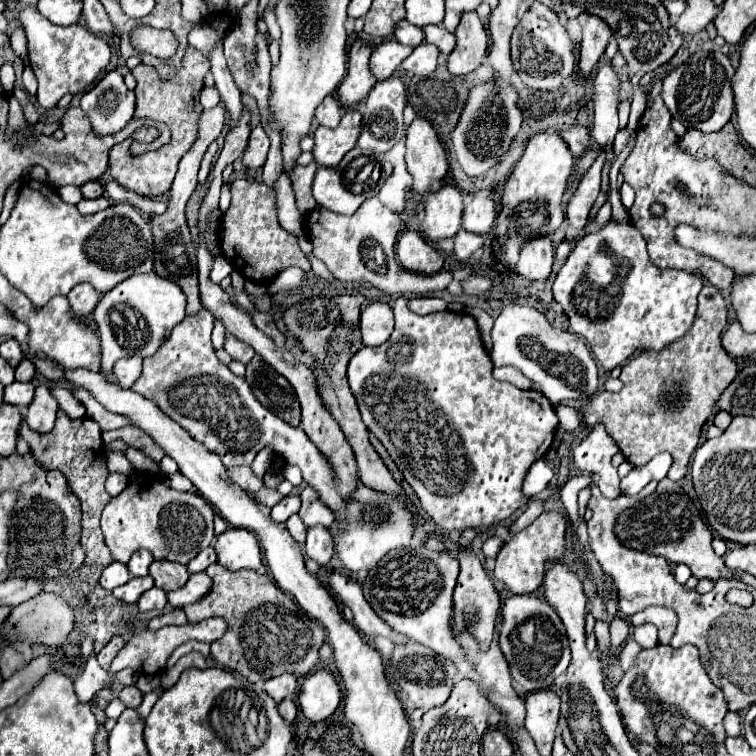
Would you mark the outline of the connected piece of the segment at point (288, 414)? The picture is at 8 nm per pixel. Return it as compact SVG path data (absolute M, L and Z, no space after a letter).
M255 355L255 359L247 363L245 381L249 383L253 395L263 407L287 421L291 427L299 427L301 409L291 383L287 383L279 373L275 373L271 365L267 365L259 355Z

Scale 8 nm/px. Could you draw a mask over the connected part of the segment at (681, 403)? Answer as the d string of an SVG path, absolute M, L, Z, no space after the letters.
M705 285L703 291L699 293L699 309L697 309L695 321L693 321L691 329L687 331L687 335L683 335L679 341L667 345L667 349L643 351L643 353L631 357L631 361L627 365L623 365L623 371L619 377L623 381L623 387L619 393L603 391L603 393L599 393L599 395L595 393L591 399L587 399L587 403L579 409L585 419L587 429L593 429L595 425L601 423L605 427L605 431L615 439L621 453L633 467L647 465L661 451L671 453L673 465L671 465L667 477L671 481L681 481L687 473L689 459L701 441L701 429L703 429L705 421L713 415L721 393L727 389L727 385L731 385L731 381L735 379L735 375L739 371L735 359L731 355L727 355L721 345L721 333L725 327L727 327L727 305L721 297L721 309L719 309L719 291L713 285Z

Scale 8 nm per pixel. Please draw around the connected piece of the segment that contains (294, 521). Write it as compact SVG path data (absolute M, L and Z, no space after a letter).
M291 515L285 525L287 525L291 537L293 537L297 543L303 545L303 543L305 543L305 535L307 535L307 527L303 525L303 521L301 521L297 515Z

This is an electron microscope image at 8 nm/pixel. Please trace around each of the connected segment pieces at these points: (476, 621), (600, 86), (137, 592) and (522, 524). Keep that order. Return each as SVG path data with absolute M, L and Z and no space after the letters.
M469 547L459 551L459 563L461 563L461 573L459 573L459 579L457 579L457 585L453 591L453 603L455 603L453 623L455 623L457 631L461 631L461 629L469 631L475 637L479 649L487 649L487 645L491 643L493 633L495 633L495 619L501 611L499 593L497 593L493 581L487 577L481 561Z
M611 65L599 67L593 79L593 129L591 137L601 147L611 147L619 131L619 77Z
M147 575L147 577L133 577L129 579L125 585L113 589L113 595L125 603L137 603L137 599L153 587L153 579Z
M529 497L529 503L527 503L527 509L519 515L519 519L515 519L513 523L511 523L511 527L509 529L513 529L513 531L521 531L521 529L525 529L527 525L531 525L541 513L543 513L543 501L539 499L539 497Z

